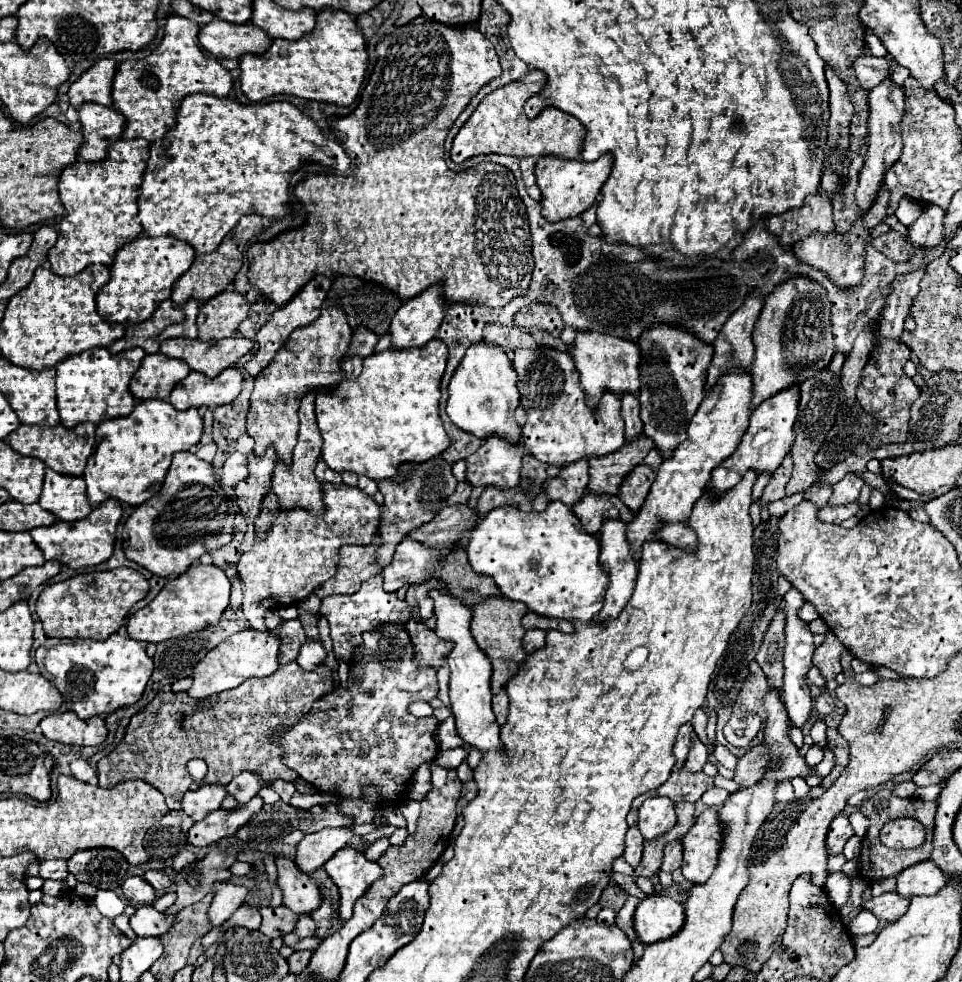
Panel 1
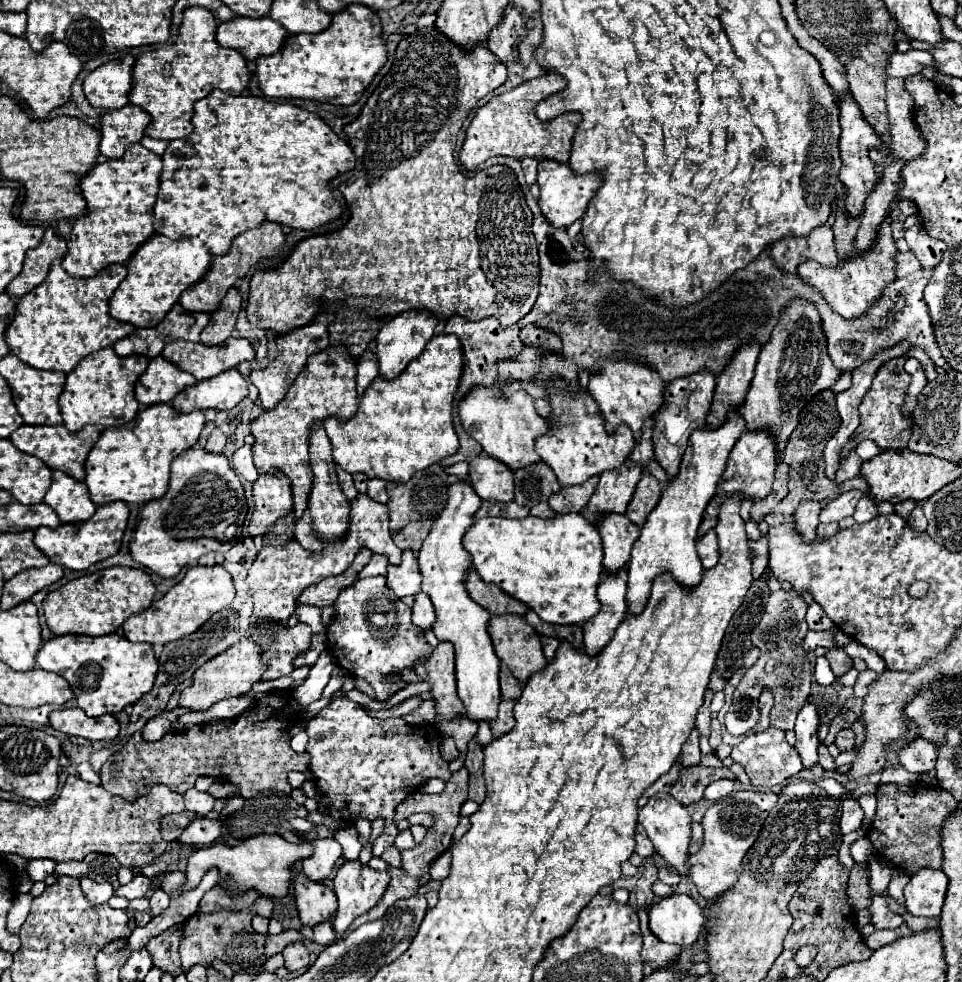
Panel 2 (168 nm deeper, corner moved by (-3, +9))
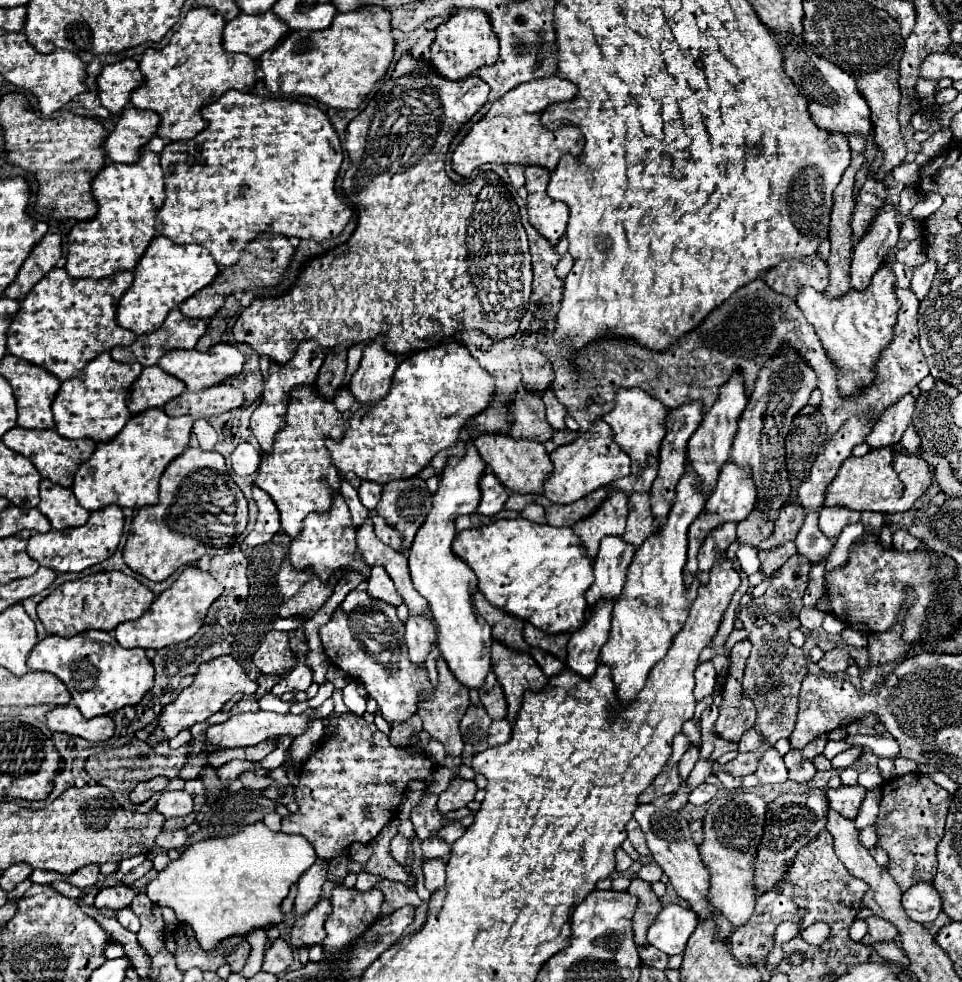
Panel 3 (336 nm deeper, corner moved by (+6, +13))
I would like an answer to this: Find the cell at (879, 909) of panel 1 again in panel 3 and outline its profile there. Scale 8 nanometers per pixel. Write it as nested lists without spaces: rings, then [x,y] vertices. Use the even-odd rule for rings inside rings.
[[[869,916],[869,918],[865,918],[865,922],[867,922],[869,930],[867,930],[865,938],[861,940],[863,944],[873,944],[873,942],[881,942],[881,940],[893,940],[897,936],[897,928],[891,922],[879,918],[879,916]]]

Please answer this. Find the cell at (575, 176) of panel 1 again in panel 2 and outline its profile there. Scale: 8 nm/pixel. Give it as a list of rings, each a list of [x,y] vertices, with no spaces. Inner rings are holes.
[[[540,160],[538,164],[538,186],[540,186],[540,210],[542,214],[550,220],[554,228],[568,228],[576,220],[580,220],[586,212],[586,206],[590,198],[596,194],[596,190],[602,184],[602,176],[586,174],[586,176],[576,176],[568,164],[560,164],[554,160]]]

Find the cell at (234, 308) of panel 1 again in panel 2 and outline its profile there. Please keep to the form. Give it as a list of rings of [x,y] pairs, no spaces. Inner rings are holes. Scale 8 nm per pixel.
[[[230,288],[222,300],[222,306],[210,314],[210,322],[202,330],[200,342],[208,344],[208,346],[216,346],[216,344],[222,344],[226,338],[230,338],[230,334],[236,326],[240,308],[242,308],[242,296],[236,288]]]

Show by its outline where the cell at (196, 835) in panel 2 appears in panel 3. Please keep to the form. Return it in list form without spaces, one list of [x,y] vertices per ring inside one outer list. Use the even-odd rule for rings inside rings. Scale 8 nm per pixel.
[[[177,828],[177,830],[169,830],[169,832],[161,832],[155,840],[155,844],[159,848],[165,848],[165,850],[171,850],[171,848],[181,848],[185,846],[189,840],[185,828]]]

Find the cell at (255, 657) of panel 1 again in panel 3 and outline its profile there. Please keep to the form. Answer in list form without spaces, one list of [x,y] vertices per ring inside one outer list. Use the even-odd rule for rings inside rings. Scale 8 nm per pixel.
[[[231,654],[213,658],[213,660],[209,660],[209,662],[203,662],[203,664],[199,666],[197,674],[195,674],[193,684],[191,684],[189,688],[185,688],[183,692],[179,692],[179,696],[177,696],[171,704],[167,704],[167,706],[163,708],[161,718],[159,718],[159,724],[157,724],[157,728],[153,730],[153,734],[149,736],[147,742],[149,742],[149,744],[157,744],[157,742],[163,740],[163,738],[169,738],[169,740],[171,740],[171,738],[177,736],[181,730],[191,728],[195,722],[203,722],[203,720],[207,720],[211,714],[219,712],[219,710],[223,708],[223,704],[225,704],[233,694],[241,692],[241,694],[249,696],[249,694],[255,694],[255,690],[257,690],[257,682],[253,682],[253,680],[247,678],[243,666],[241,666]]]

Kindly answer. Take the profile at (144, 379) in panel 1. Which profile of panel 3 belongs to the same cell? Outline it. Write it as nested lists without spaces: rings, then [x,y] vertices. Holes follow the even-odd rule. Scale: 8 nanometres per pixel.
[[[147,366],[129,390],[127,408],[133,414],[139,414],[147,408],[163,408],[169,400],[183,392],[185,384],[179,378],[163,372],[159,366]]]

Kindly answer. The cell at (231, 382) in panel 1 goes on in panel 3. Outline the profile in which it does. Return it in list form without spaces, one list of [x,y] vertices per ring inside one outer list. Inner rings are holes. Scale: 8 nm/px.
[[[227,382],[215,384],[213,388],[203,388],[199,392],[183,392],[175,400],[165,404],[165,412],[169,416],[193,416],[193,418],[209,418],[223,414],[231,408],[243,404],[243,392]]]

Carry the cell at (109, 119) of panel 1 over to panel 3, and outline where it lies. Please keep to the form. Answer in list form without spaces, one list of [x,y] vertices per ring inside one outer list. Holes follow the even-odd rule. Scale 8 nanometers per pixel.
[[[125,108],[115,122],[115,130],[105,138],[103,152],[111,162],[135,162],[139,150],[149,142],[159,126],[159,116],[151,110]]]

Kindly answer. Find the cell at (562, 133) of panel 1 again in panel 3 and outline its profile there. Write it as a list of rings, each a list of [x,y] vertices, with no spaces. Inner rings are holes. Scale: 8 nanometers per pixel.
[[[559,76],[529,80],[515,86],[503,98],[495,100],[489,112],[471,126],[467,136],[453,152],[453,170],[461,176],[471,176],[485,162],[495,164],[537,164],[547,170],[555,170],[559,158],[565,152],[579,154],[583,148],[583,134],[575,126],[559,126],[557,130],[547,130],[539,124],[539,112],[553,102],[563,102],[575,98],[577,88]]]

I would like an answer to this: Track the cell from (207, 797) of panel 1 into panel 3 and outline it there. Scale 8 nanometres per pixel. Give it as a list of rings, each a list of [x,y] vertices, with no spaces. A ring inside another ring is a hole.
[[[169,790],[165,792],[159,802],[157,802],[157,810],[165,816],[185,816],[189,812],[193,812],[193,796],[185,790]]]

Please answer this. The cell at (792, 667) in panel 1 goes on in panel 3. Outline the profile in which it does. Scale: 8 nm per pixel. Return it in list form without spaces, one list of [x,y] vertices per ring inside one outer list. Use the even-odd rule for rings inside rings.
[[[793,748],[791,752],[787,752],[783,756],[785,764],[787,764],[787,770],[789,770],[789,778],[795,780],[795,782],[807,782],[813,778],[815,774],[815,766],[811,760],[803,758],[801,750],[799,748]]]

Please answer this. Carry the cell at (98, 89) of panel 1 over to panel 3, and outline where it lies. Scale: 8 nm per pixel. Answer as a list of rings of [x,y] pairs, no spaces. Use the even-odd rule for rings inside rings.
[[[123,58],[115,64],[107,64],[97,76],[99,102],[111,114],[117,114],[125,108],[131,92],[135,90],[135,86],[141,86],[141,82],[143,82],[143,74],[139,72],[135,60]]]

